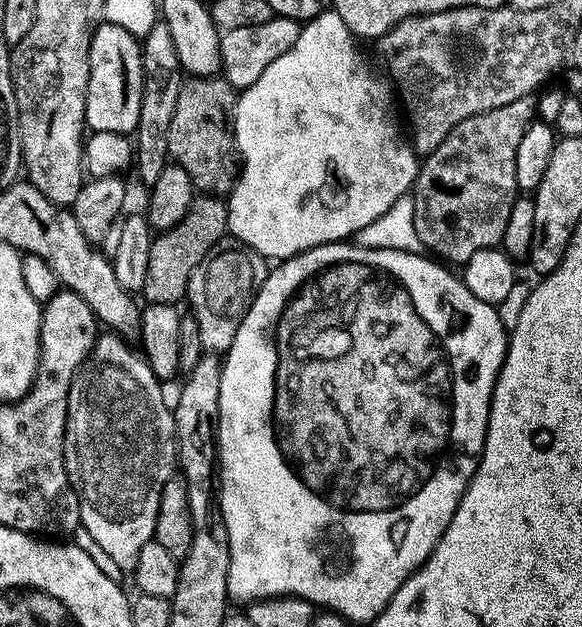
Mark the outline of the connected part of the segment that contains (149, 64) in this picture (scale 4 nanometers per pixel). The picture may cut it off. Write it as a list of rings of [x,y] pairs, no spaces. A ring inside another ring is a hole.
[[[162,23],[150,27],[150,31],[142,38],[140,58],[144,74],[138,123],[134,134],[134,169],[140,172],[144,185],[150,187],[154,179],[162,175],[165,165],[170,161],[168,156],[170,119],[174,119],[174,106],[178,103],[178,91],[184,86],[186,74],[178,63],[178,51],[174,48],[170,27]]]

